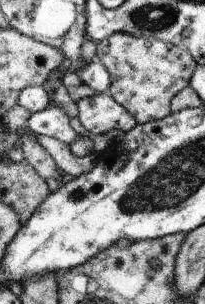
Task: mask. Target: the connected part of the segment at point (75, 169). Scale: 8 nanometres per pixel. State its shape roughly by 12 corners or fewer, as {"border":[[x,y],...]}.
{"border":[[38,134],[36,142],[60,173],[78,178],[92,170],[95,152],[72,156],[68,145]]}

